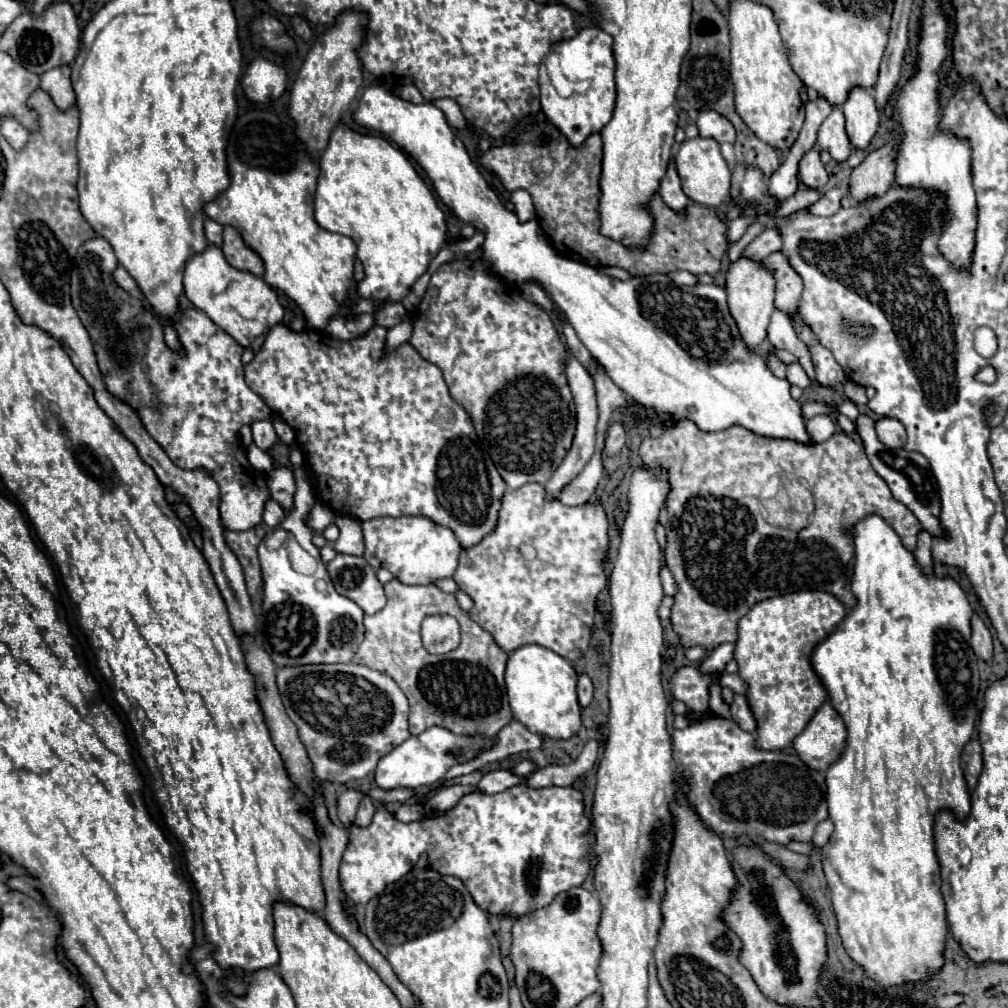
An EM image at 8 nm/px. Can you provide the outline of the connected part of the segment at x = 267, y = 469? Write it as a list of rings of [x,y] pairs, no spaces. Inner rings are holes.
[[[251,443],[251,445],[247,447],[247,459],[249,459],[249,463],[251,463],[257,471],[261,471],[261,473],[271,473],[271,471],[277,467],[273,455],[269,455],[267,451],[259,449],[255,443]]]

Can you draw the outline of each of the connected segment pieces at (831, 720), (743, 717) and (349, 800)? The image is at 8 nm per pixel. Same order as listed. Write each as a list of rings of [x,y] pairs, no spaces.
[[[825,701],[813,719],[807,723],[801,735],[795,737],[793,747],[799,757],[815,771],[825,771],[831,761],[839,759],[847,737],[847,729],[839,713],[829,701]]]
[[[739,693],[735,695],[735,699],[731,703],[731,719],[737,721],[737,725],[743,731],[749,731],[749,733],[753,733],[755,727],[757,727],[755,719],[753,719],[753,713],[751,713],[751,709],[747,705],[747,699],[743,695],[739,695]]]
[[[345,791],[341,797],[339,797],[339,821],[343,823],[343,827],[347,829],[353,821],[355,821],[355,813],[357,813],[357,807],[359,807],[359,801],[361,801],[363,793],[361,791]]]

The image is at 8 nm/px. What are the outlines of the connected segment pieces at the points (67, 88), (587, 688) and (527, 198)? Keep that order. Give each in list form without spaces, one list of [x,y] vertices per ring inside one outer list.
[[[59,65],[41,75],[41,89],[47,91],[59,109],[69,109],[75,103],[75,91],[71,85],[71,67]]]
[[[579,675],[577,693],[579,693],[579,705],[587,707],[591,703],[591,699],[593,699],[593,685],[591,685],[591,679],[587,675]]]
[[[523,189],[513,191],[509,201],[515,205],[515,213],[517,213],[521,223],[535,219],[535,209],[533,209],[533,203],[531,203],[531,195],[527,191],[523,191]]]

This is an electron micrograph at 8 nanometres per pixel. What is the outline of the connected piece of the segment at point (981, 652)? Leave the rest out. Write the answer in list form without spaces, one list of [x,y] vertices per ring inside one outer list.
[[[977,613],[971,617],[971,627],[973,627],[971,647],[973,647],[975,655],[981,657],[983,661],[991,661],[991,657],[993,657],[993,637],[991,637],[989,627],[985,625],[985,621]]]

